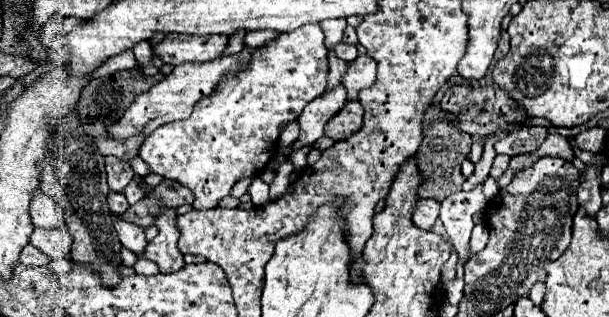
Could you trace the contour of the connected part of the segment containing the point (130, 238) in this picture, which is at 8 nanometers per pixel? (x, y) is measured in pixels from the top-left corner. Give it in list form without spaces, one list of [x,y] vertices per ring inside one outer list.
[[[114,216],[114,220],[116,220],[116,232],[118,232],[118,238],[120,238],[122,246],[128,248],[130,252],[134,252],[136,256],[142,254],[148,246],[148,242],[144,238],[144,230],[120,220],[120,216]]]

